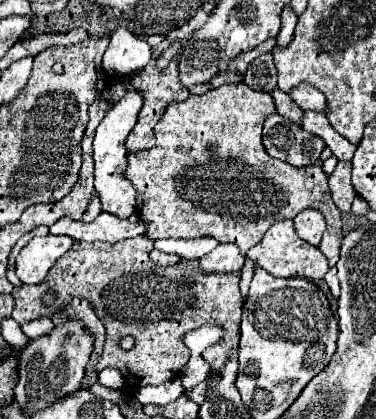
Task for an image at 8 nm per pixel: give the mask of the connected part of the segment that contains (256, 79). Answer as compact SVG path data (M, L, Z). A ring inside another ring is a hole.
M273 53L259 55L245 73L245 83L255 91L271 93L277 87L277 69L273 63Z

